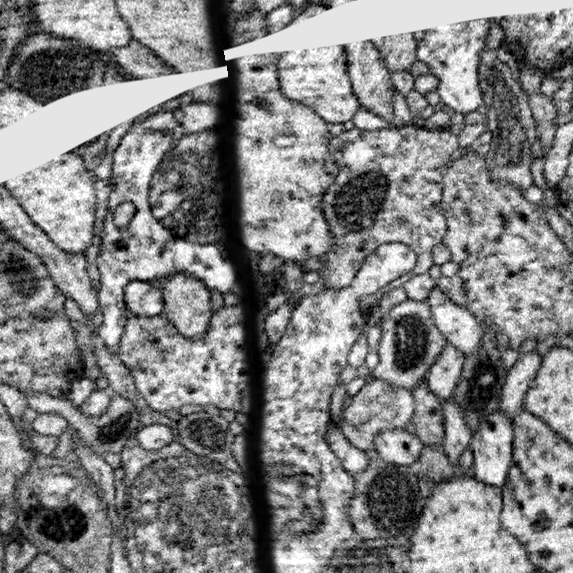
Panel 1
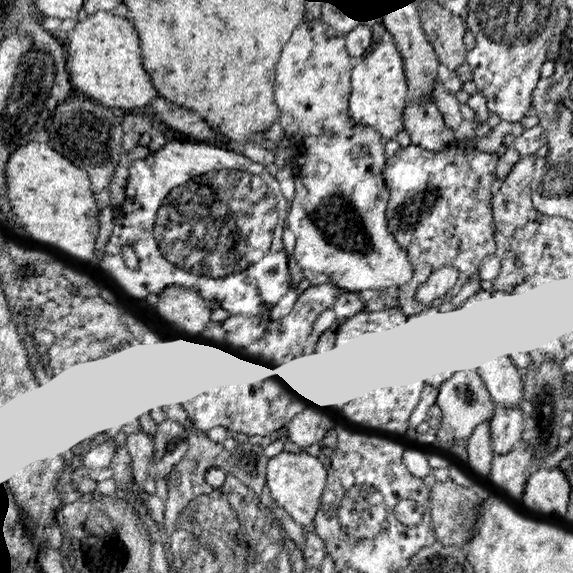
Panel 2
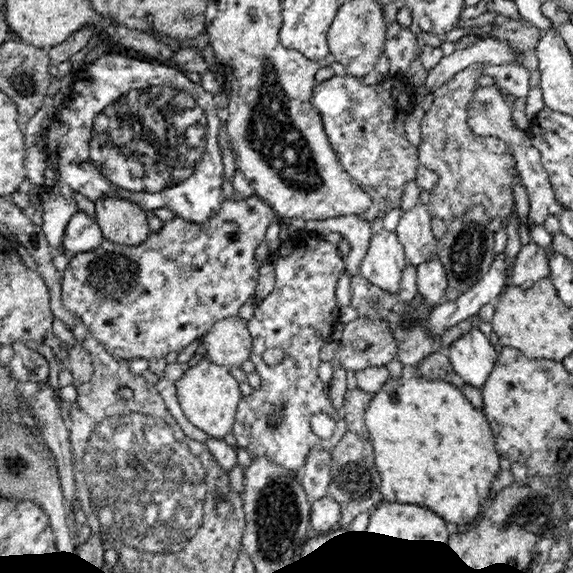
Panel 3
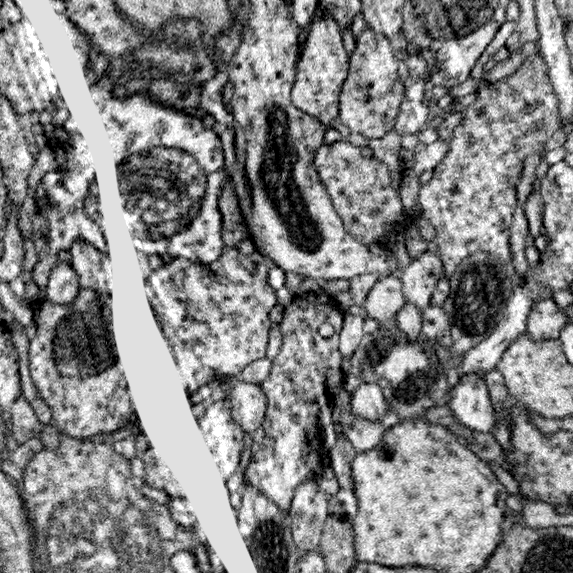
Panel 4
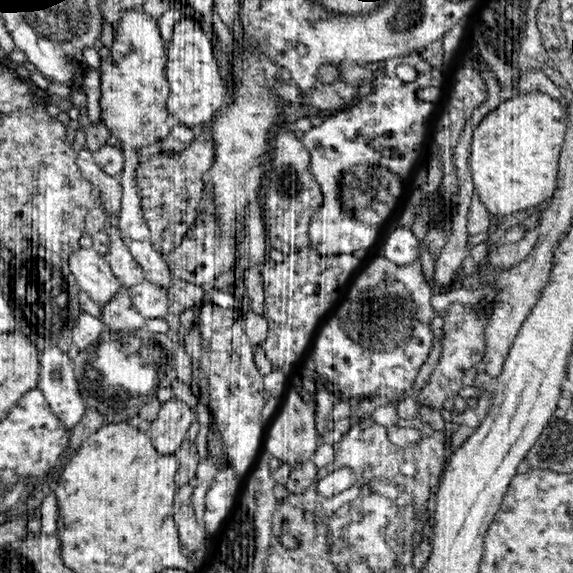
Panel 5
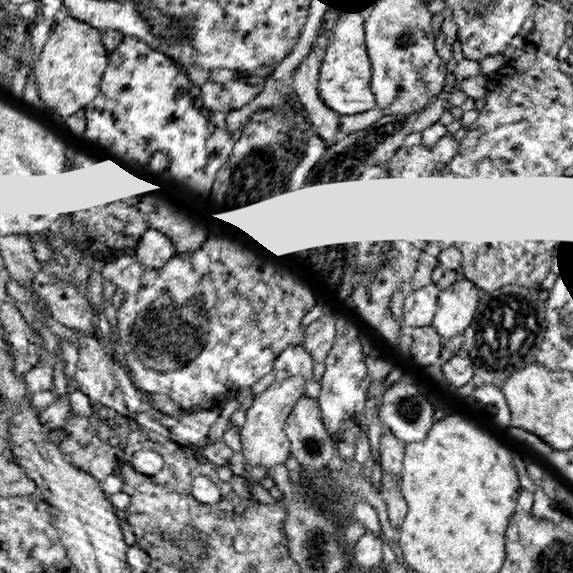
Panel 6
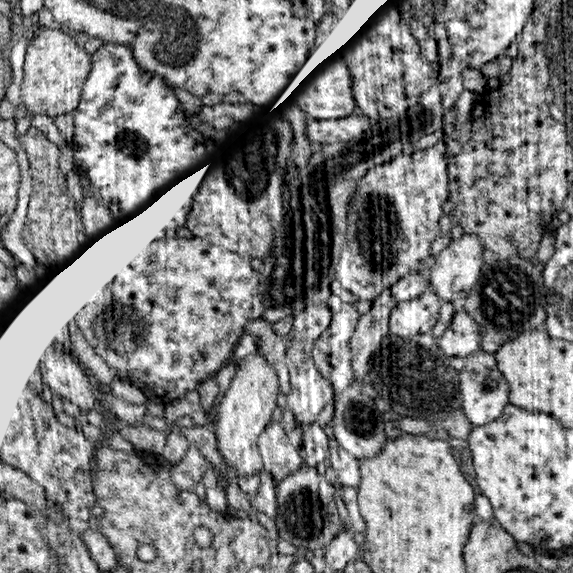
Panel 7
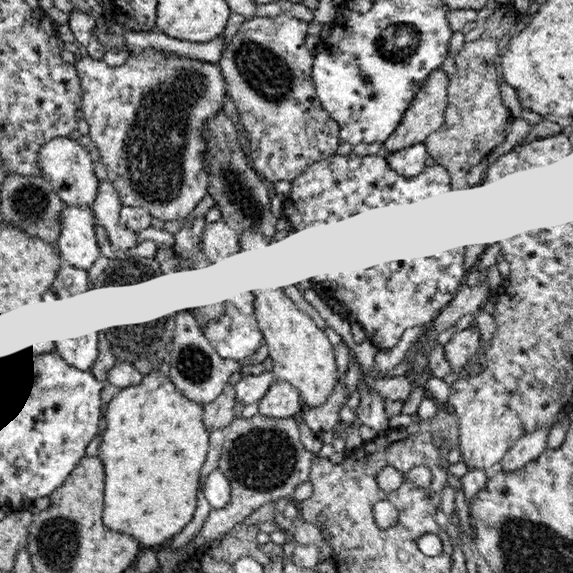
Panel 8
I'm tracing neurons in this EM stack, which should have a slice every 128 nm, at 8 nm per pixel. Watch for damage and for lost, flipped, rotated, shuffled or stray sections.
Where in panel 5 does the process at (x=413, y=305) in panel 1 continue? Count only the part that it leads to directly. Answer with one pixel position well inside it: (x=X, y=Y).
(x=150, y=300)

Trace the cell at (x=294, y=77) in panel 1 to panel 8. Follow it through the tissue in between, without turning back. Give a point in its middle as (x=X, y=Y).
(x=191, y=7)

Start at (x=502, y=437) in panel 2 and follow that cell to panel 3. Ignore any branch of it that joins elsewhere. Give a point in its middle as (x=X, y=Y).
(x=432, y=279)

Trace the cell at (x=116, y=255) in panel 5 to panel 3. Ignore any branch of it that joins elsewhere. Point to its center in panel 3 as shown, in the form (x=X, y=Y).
(x=278, y=139)

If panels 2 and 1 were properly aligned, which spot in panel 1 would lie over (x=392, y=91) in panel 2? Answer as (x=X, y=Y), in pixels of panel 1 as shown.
(x=338, y=79)

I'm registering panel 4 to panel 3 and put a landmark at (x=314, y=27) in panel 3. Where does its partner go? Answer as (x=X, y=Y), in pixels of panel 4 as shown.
(x=323, y=86)

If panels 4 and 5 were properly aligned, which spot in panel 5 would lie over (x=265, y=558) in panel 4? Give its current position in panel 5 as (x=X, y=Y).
(x=239, y=546)

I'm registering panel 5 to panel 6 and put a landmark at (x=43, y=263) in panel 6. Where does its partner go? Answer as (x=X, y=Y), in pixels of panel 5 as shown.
(x=495, y=239)

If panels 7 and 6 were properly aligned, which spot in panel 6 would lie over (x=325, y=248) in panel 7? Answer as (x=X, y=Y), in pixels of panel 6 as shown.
(x=339, y=283)

